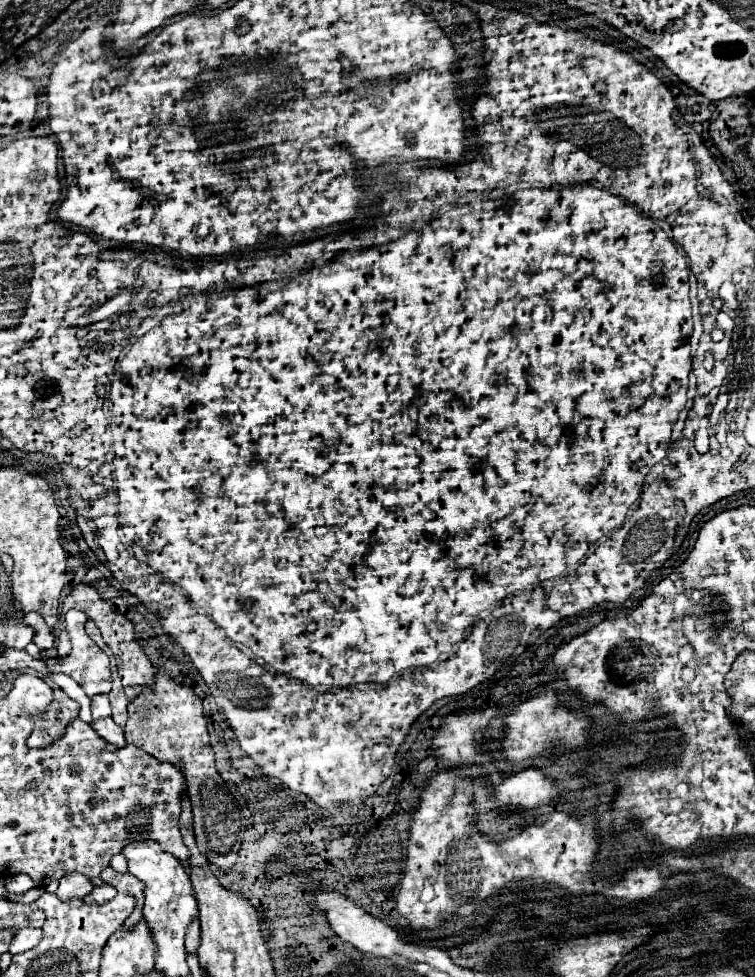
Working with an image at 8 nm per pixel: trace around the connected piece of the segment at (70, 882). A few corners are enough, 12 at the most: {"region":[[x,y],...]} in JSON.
{"region":[[69,874],[59,880],[61,900],[85,898],[93,884],[83,874]]}

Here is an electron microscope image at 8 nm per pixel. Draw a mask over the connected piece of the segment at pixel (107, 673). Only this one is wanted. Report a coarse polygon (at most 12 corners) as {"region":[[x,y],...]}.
{"region":[[65,614],[73,643],[49,670],[71,676],[87,696],[111,690],[107,654],[85,634],[87,616]]}

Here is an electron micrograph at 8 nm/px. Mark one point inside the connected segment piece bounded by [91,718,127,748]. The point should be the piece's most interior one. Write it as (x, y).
(106, 728)

